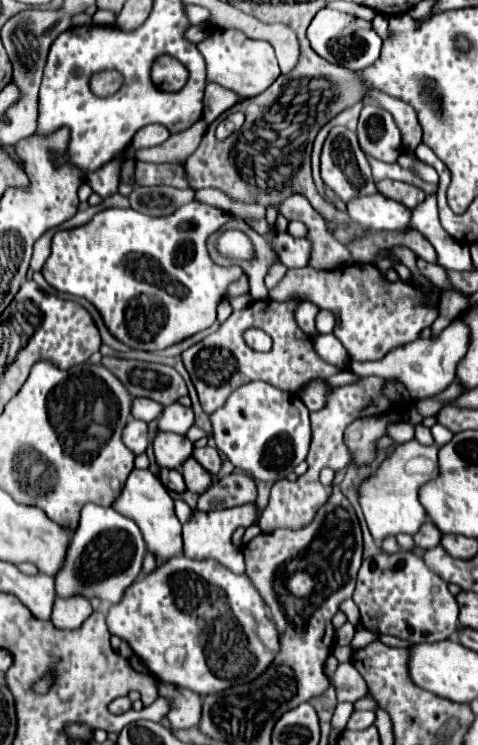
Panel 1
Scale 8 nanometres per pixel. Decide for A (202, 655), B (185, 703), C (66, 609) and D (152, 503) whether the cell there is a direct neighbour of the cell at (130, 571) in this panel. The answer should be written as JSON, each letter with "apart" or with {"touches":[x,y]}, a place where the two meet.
{"A":{"touches":[124,591]},"B":"apart","C":{"touches":[73,596]},"D":{"touches":[135,523]}}

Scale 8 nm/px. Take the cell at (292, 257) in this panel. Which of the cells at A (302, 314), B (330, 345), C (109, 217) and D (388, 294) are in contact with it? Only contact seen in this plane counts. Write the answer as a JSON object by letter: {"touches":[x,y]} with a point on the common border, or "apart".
{"A":"apart","B":"apart","C":{"touches":[275,249]},"D":{"touches":[298,267]}}

